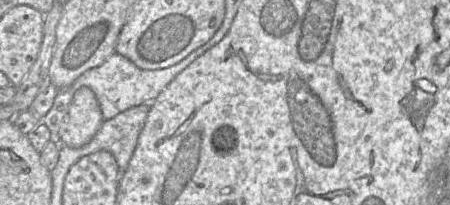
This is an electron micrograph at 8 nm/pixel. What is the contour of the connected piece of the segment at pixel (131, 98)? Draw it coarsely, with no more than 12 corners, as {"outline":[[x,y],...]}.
{"outline":[[224,27],[179,63],[144,70],[114,53],[59,90],[41,118],[52,142],[82,87],[104,121],[154,101],[180,72],[217,44]]}

